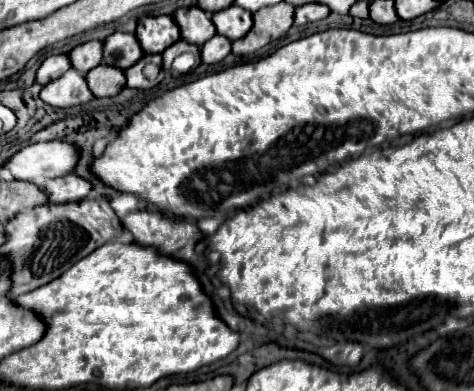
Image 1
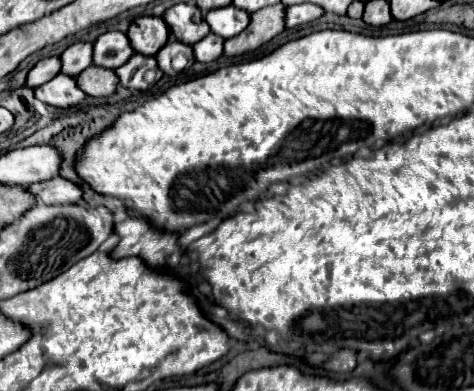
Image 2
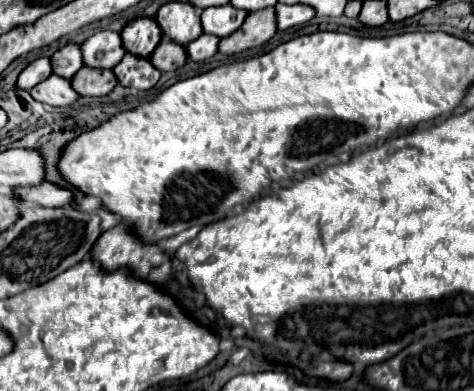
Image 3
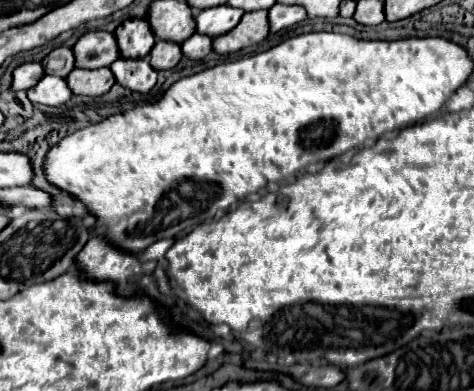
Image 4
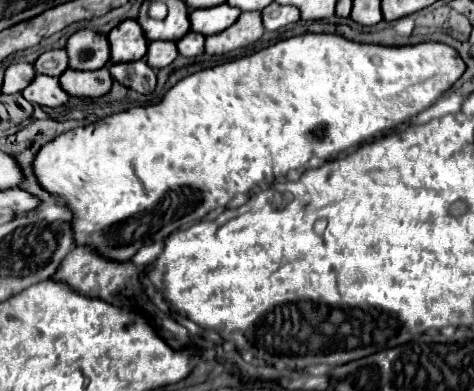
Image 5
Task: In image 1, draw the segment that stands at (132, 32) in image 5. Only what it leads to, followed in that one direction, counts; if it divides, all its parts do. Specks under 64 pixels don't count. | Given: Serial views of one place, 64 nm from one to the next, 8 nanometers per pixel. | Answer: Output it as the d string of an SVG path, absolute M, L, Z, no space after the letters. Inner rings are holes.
M146 16L138 22L136 38L146 54L160 54L178 42L180 26L172 16Z

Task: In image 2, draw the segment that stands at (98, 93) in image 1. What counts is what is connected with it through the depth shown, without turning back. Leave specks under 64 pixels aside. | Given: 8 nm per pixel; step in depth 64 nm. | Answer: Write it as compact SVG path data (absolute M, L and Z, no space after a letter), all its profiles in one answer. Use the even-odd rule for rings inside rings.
M90 66L82 74L78 74L78 84L88 96L112 96L120 84L120 78L114 70Z

